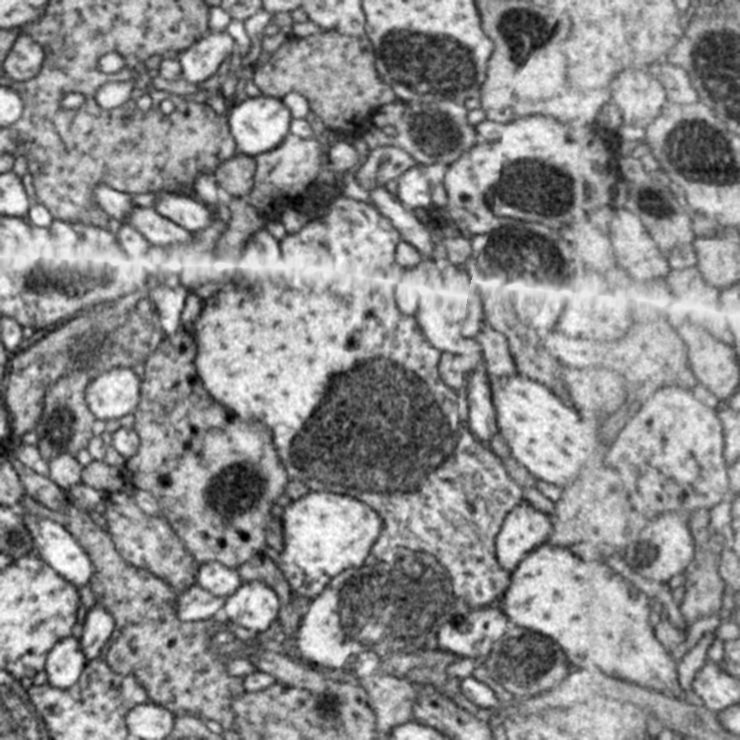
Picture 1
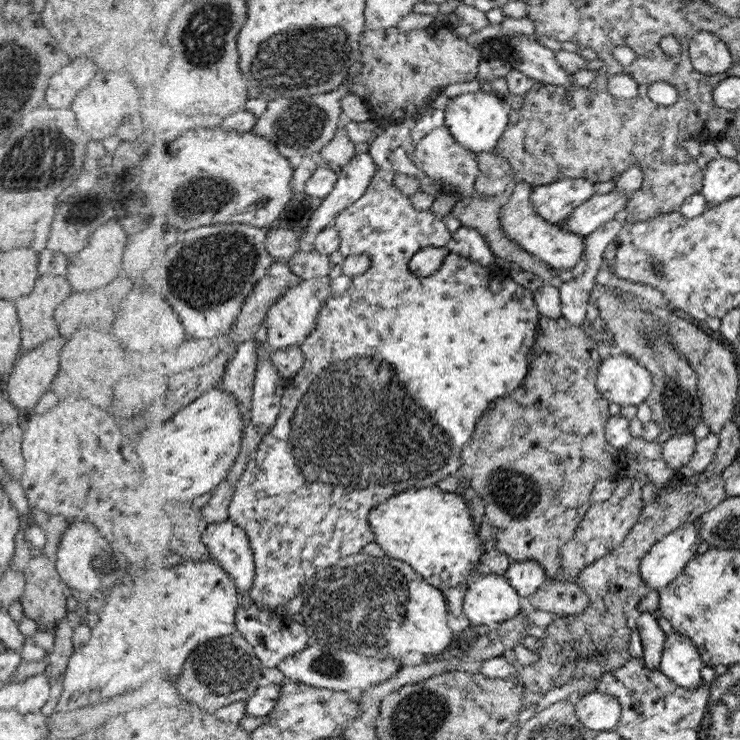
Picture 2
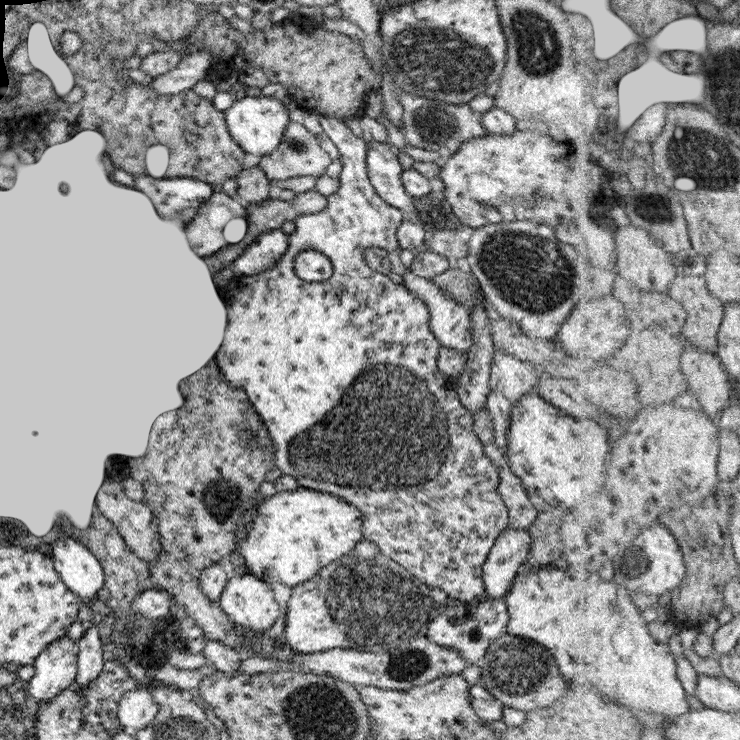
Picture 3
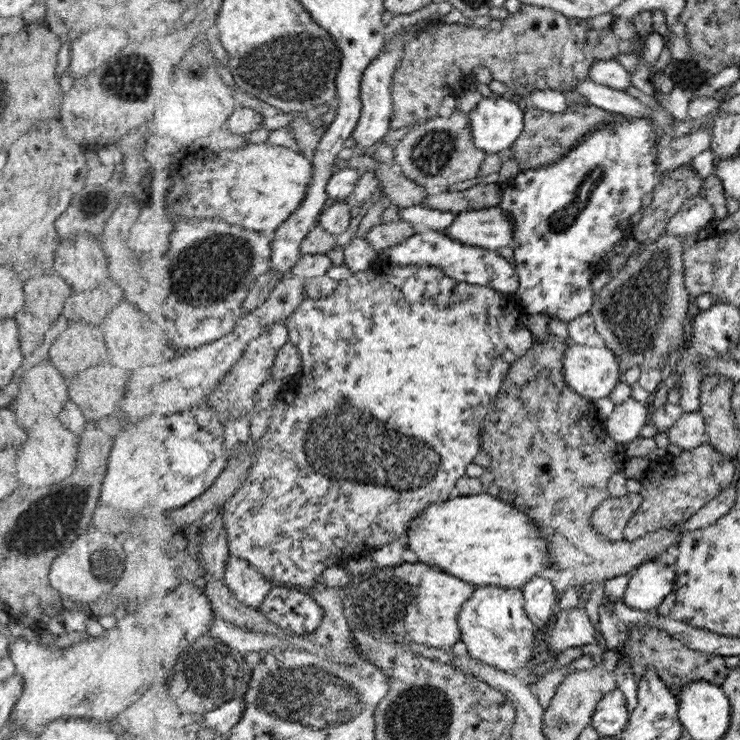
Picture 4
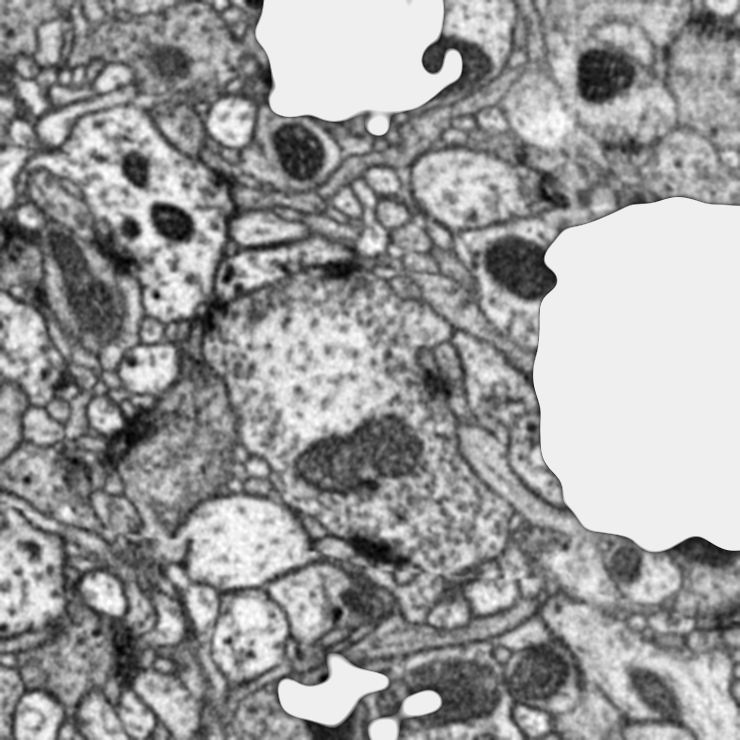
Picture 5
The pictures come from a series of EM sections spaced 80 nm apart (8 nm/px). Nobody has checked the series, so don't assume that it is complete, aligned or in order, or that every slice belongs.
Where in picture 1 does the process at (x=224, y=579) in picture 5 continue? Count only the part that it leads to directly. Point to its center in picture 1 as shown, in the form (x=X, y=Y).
(x=323, y=533)

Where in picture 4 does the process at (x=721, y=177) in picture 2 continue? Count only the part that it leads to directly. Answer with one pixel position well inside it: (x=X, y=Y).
(x=730, y=129)

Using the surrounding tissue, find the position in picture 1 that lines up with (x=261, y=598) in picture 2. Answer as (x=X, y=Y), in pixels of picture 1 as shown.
(x=487, y=590)

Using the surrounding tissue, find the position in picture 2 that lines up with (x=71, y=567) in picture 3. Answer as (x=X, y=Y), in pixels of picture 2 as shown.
(x=668, y=567)

